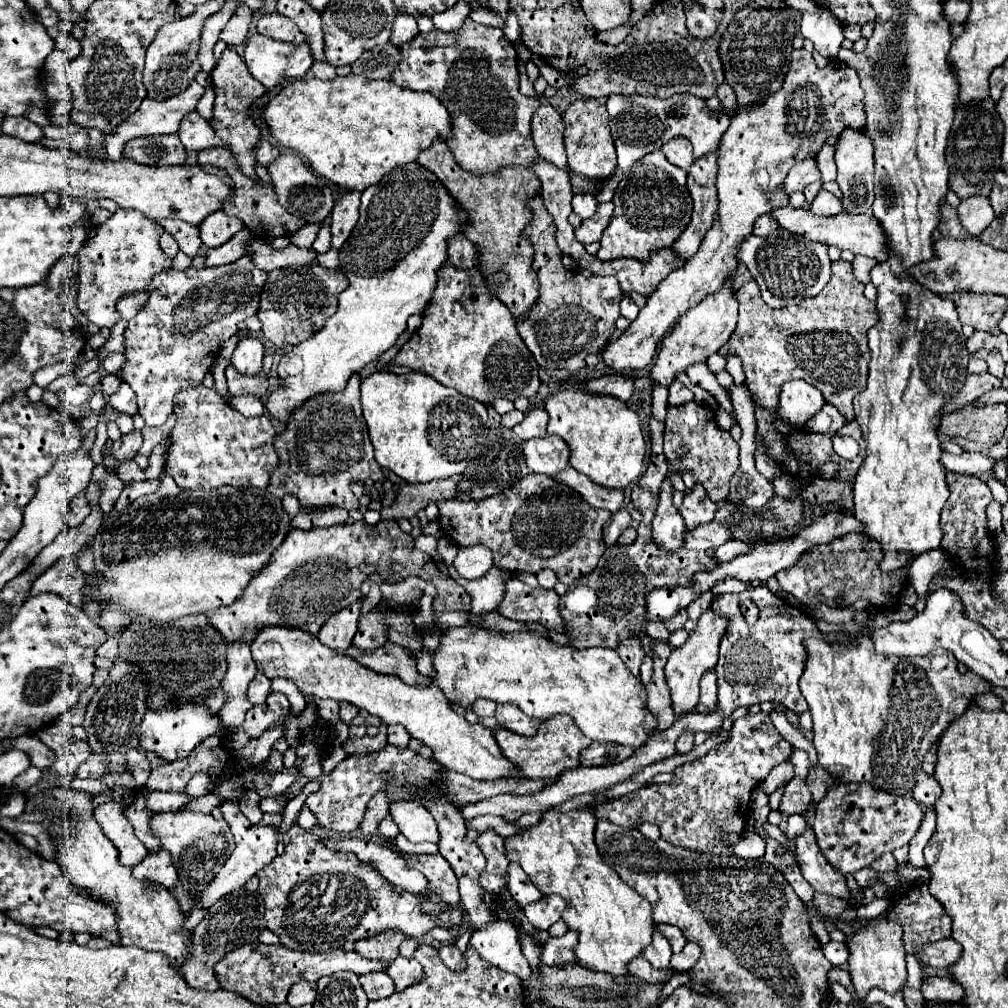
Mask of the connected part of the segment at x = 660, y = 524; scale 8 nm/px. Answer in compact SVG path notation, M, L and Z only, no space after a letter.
M668 481L662 483L662 493L656 509L656 517L652 521L652 539L668 553L680 551L684 547L684 519L678 509L672 505L672 485Z

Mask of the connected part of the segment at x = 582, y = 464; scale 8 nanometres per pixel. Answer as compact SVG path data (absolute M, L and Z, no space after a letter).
M564 383L558 393L548 395L544 405L550 415L548 433L560 435L570 451L574 451L574 457L568 461L576 471L588 475L596 485L626 489L640 477L646 457L646 443L638 415L620 399L582 393L582 385L584 383Z

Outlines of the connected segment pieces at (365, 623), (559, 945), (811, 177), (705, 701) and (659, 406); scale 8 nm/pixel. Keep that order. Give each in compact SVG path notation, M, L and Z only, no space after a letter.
M374 611L372 615L362 617L352 645L358 647L360 651L374 651L374 649L382 647L388 641L382 619L384 619L384 611Z
M568 931L562 937L548 939L542 943L542 955L540 961L546 965L556 965L556 963L576 963L574 955L574 945L578 941L578 935L574 931Z
M812 157L812 159L804 159L792 167L792 171L786 177L784 187L786 187L786 193L792 195L796 191L802 191L808 183L818 181L818 179L820 179L820 171L818 171L816 159Z
M708 671L702 681L700 681L700 701L696 705L694 711L700 713L708 713L708 711L716 711L716 673Z
M654 387L654 391L652 391L652 415L656 419L664 421L666 407L668 407L668 389L666 387Z

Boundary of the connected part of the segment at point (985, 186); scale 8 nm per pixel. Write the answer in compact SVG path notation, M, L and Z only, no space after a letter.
M990 97L986 101L956 107L956 119L946 147L946 163L950 167L950 187L958 195L958 199L990 195L992 179L1000 171L1002 129L1004 125L996 115L996 105Z

